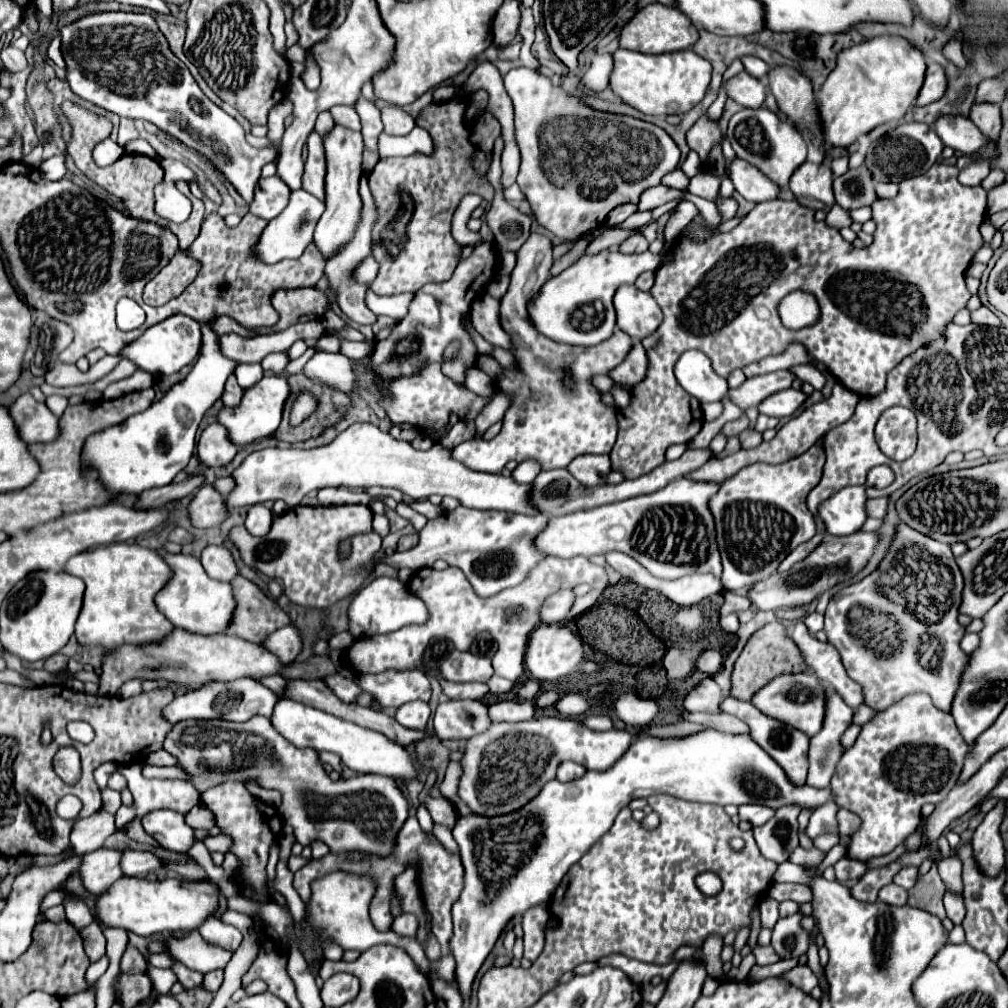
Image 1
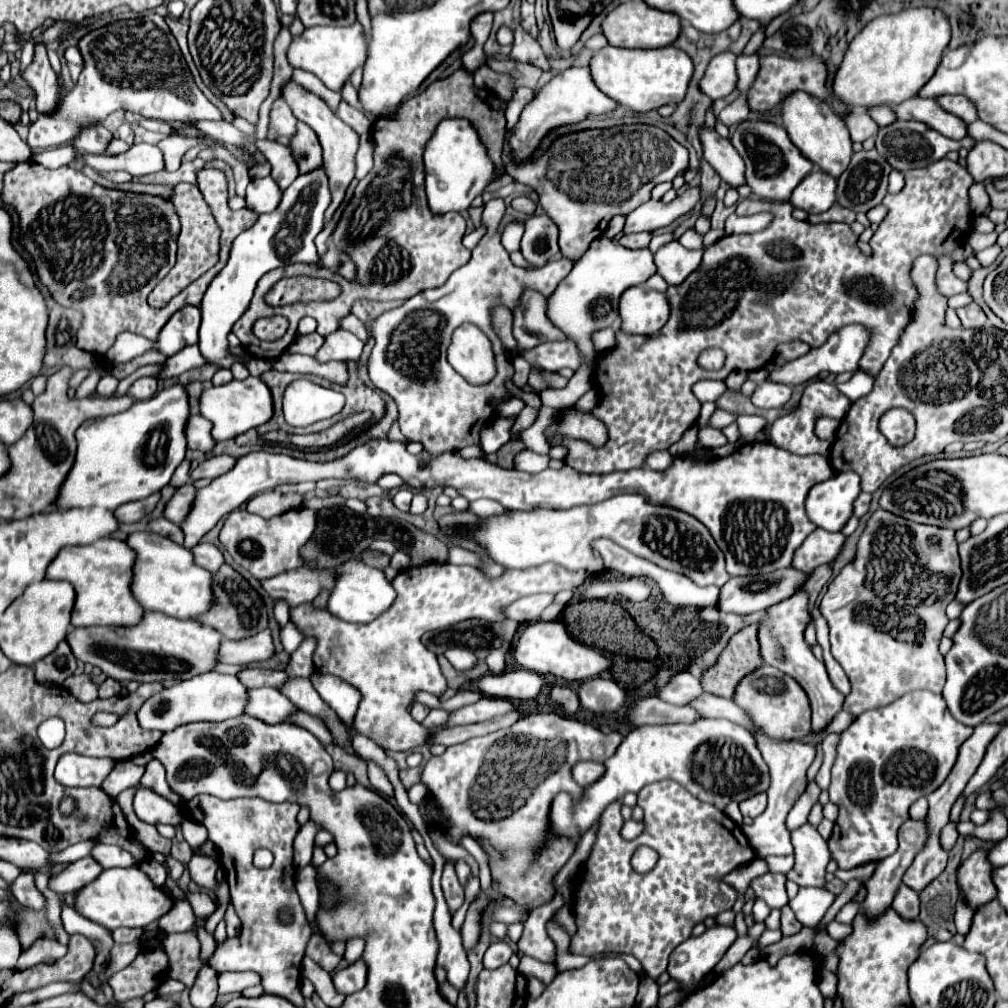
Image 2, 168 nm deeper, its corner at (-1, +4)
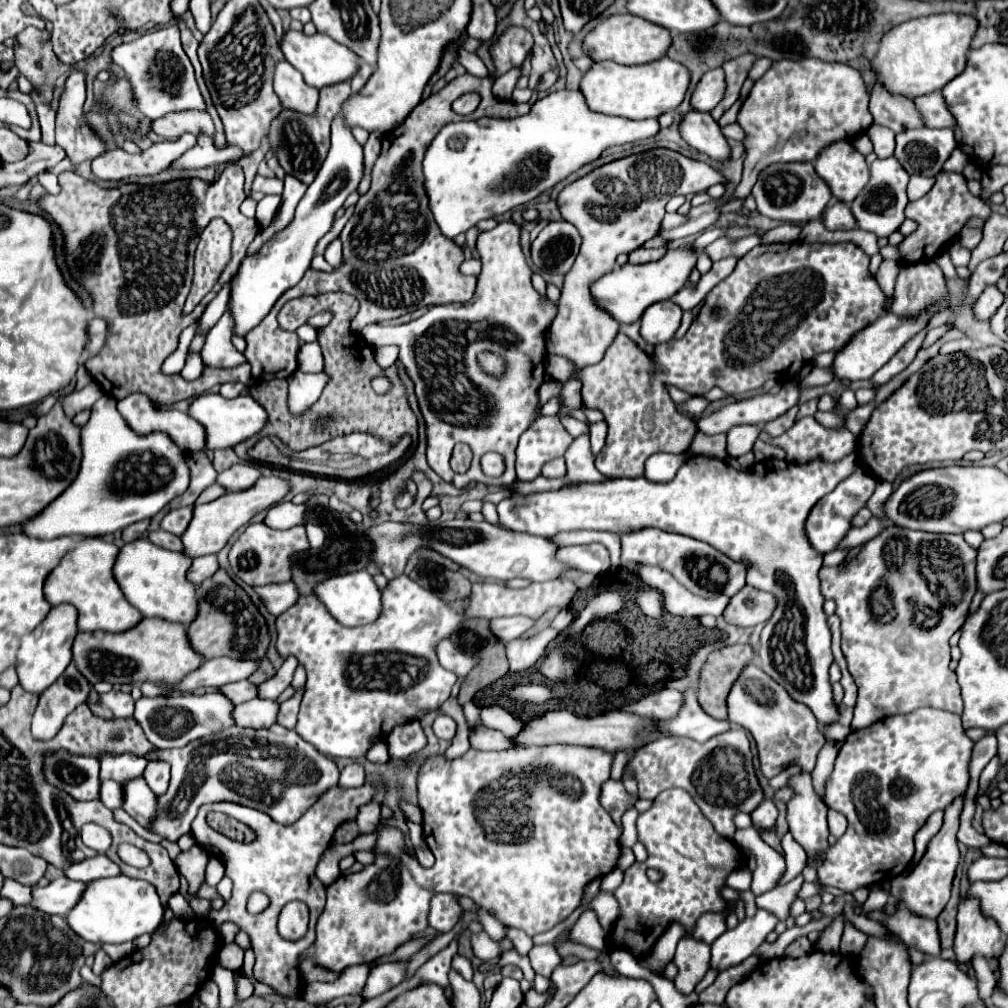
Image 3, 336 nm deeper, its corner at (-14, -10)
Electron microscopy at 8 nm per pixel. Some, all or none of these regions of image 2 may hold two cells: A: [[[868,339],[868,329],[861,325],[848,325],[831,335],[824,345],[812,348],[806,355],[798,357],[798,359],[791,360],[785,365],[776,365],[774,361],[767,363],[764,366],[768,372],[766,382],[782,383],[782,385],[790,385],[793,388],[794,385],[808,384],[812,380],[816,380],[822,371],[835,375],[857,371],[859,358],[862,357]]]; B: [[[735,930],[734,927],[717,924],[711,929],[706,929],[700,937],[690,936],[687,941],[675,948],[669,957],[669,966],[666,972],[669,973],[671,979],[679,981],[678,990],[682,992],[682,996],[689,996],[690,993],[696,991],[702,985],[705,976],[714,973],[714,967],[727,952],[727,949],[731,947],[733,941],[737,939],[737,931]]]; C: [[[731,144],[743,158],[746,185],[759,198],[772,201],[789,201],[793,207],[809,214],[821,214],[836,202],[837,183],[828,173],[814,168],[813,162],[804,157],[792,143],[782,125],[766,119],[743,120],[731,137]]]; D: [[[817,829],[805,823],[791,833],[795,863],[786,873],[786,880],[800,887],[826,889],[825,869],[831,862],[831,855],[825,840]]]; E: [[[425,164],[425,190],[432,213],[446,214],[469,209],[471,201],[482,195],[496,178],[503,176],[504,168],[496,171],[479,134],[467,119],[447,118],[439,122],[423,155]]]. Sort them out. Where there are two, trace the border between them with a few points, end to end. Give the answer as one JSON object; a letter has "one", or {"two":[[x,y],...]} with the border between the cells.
{"A":"one","B":"one","C":{"two":[[814,168],[798,183],[790,193],[788,200]]},"D":"one","E":"one"}

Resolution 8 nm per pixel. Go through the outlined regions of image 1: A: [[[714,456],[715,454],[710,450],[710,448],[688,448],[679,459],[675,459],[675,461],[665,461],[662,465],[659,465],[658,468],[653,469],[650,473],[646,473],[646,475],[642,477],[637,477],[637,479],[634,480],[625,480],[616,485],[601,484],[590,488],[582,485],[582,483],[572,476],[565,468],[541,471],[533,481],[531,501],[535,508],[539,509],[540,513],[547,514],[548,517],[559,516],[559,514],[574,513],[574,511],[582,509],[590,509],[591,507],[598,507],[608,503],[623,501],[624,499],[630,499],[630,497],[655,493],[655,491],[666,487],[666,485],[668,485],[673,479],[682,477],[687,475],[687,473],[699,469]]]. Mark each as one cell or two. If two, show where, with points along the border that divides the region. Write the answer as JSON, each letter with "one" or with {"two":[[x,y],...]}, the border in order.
{"A":"one"}

